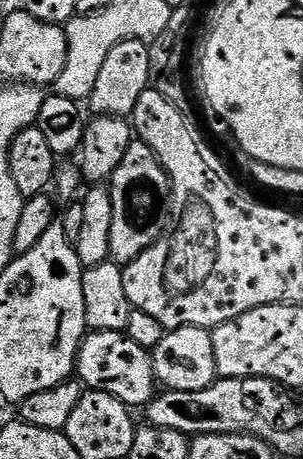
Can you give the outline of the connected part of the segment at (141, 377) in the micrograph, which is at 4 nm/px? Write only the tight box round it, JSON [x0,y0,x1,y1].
[75,331,158,410]

